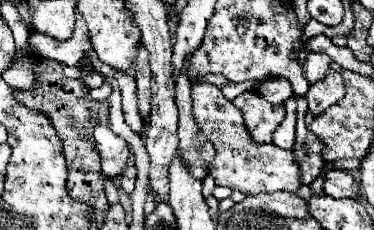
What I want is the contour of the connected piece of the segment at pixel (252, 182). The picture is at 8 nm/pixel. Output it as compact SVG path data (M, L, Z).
M196 82L192 86L192 100L194 100L194 120L216 150L216 156L212 158L208 170L218 186L228 186L244 194L278 192L278 190L296 192L300 188L300 168L294 162L294 154L286 154L286 150L274 144L256 144L246 132L240 110L222 96L220 88Z

